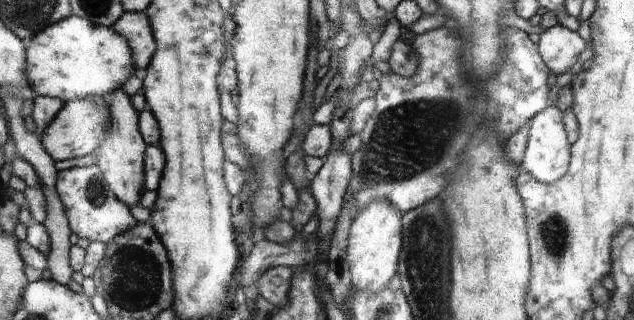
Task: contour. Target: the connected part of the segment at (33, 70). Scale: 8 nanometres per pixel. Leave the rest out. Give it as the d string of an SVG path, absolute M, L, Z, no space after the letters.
M69 16L60 23L47 27L43 32L24 42L27 52L28 80L32 84L33 95L45 95L64 103L78 99L94 99L105 92L122 88L125 82L136 73L135 56L132 46L114 28L106 28L80 18Z

